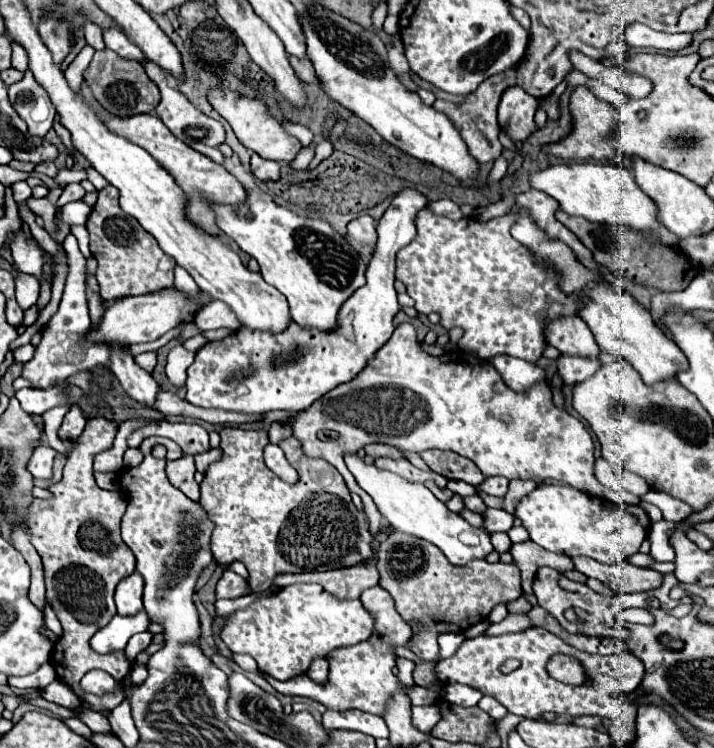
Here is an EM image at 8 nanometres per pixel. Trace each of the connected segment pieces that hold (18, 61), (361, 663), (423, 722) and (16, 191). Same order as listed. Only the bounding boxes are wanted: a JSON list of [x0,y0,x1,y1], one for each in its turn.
[[13,43,27,73],[259,589,413,715],[411,703,441,731],[13,181,31,201]]

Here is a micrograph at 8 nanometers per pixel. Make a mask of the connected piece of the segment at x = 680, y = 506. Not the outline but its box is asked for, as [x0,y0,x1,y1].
[641,491,695,521]

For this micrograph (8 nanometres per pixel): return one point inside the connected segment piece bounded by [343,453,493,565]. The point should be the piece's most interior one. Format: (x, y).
(410, 507)

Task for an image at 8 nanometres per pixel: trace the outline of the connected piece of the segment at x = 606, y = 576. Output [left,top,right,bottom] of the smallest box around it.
[575,557,663,595]

